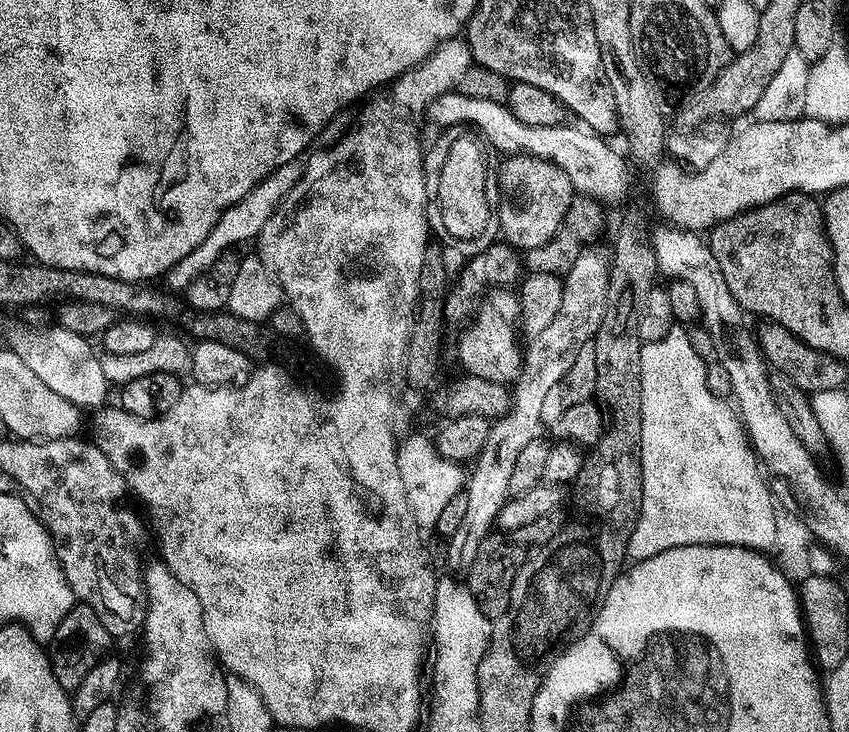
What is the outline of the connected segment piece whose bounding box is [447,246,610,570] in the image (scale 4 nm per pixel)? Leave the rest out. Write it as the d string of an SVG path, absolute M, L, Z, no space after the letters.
M584 247L567 272L563 273L562 306L558 306L558 315L550 321L546 330L535 333L529 339L532 341L529 342L528 349L523 349L524 369L510 396L511 401L516 402L516 408L511 407L489 427L486 446L481 450L474 466L476 473L473 476L471 473L466 480L466 514L462 527L458 529L458 534L447 541L448 564L452 568L466 570L474 562L474 554L478 554L478 546L482 546L488 533L493 531L497 517L509 499L510 473L514 470L514 462L518 462L518 454L527 444L545 435L546 394L550 394L550 390L554 390L554 386L558 386L560 379L568 373L570 366L574 366L578 350L592 343L592 337L602 322L610 286L610 256L605 249L603 252L594 247Z

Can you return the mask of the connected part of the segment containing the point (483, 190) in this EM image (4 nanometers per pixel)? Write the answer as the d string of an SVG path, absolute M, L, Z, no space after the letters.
M466 134L454 141L448 148L450 154L442 166L442 183L440 183L439 199L442 202L442 219L446 222L446 230L450 230L453 241L457 245L462 242L478 242L486 234L490 220L497 220L497 213L488 205L488 153L489 149L472 134Z

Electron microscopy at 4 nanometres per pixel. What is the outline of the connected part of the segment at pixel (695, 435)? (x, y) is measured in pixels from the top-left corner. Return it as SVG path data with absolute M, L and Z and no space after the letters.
M688 384L688 388L684 388L684 412L680 412L680 420L668 420L668 412L664 412L664 416L656 416L656 420L652 420L652 416L640 416L638 453L642 500L640 517L626 549L629 561L654 558L654 554L691 544L755 548L757 552L765 554L773 551L777 537L774 492L768 489L764 481L765 473L752 450L737 409L727 399L709 391L708 384Z

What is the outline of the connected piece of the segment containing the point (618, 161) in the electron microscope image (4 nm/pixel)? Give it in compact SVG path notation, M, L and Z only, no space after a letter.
M459 90L440 95L435 101L444 104L444 116L433 119L435 125L445 128L450 125L474 124L486 136L485 143L504 156L529 155L556 164L568 175L573 189L581 195L592 196L607 204L622 201L628 192L630 180L625 157L622 154L621 157L603 141L605 139L599 133L591 129L565 123L558 126L526 125L507 105L487 101L486 98L472 98Z

